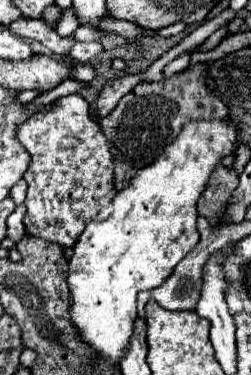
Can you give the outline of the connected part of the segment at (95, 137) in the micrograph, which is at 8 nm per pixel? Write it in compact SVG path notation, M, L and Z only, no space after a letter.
M80 94L62 96L50 104L50 110L34 112L28 120L24 120L16 128L16 138L32 158L24 174L24 180L28 184L28 194L24 200L24 206L28 208L24 216L26 232L30 236L60 244L64 248L72 248L86 222L92 220L100 212L100 208L108 206L118 194L118 190L114 188L112 154L108 142L104 140L104 134L100 132L100 124L90 114L90 104Z

